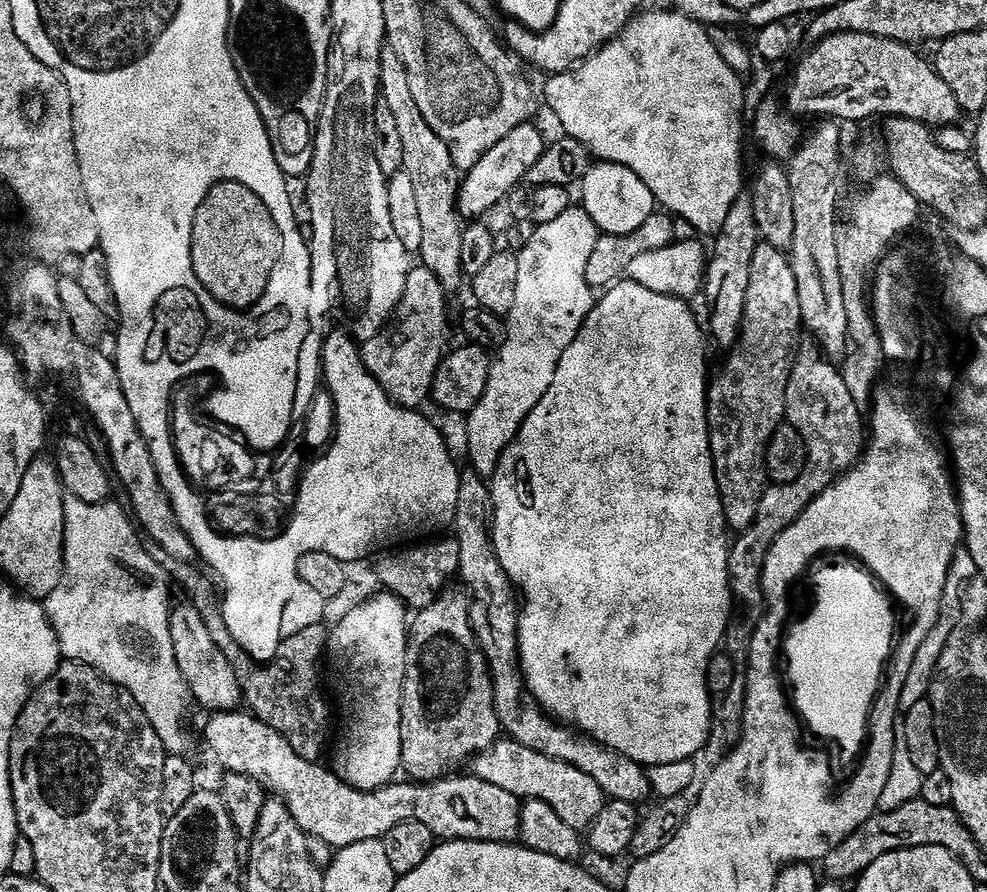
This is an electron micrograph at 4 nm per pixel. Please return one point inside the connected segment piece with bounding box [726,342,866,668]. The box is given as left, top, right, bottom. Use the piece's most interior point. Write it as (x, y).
(818, 404)

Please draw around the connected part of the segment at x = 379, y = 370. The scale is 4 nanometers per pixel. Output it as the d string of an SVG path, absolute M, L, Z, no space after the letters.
M423 266L413 267L406 278L406 290L402 294L400 304L396 307L390 323L384 331L379 332L374 338L363 341L362 355L366 370L386 390L386 394L399 404L401 408L419 409L420 404L429 403L432 394L432 383L436 371L440 368L440 361L446 355L444 343L448 340L448 296L444 284Z

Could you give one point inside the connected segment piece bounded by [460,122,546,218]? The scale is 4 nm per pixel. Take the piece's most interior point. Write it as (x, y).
(490, 182)

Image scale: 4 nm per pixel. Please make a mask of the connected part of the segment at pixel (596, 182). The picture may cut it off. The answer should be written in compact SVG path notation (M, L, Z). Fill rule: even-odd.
M605 160L595 163L587 172L586 178L581 181L580 190L582 190L581 205L603 235L632 234L658 210L658 201L653 191L625 164Z

